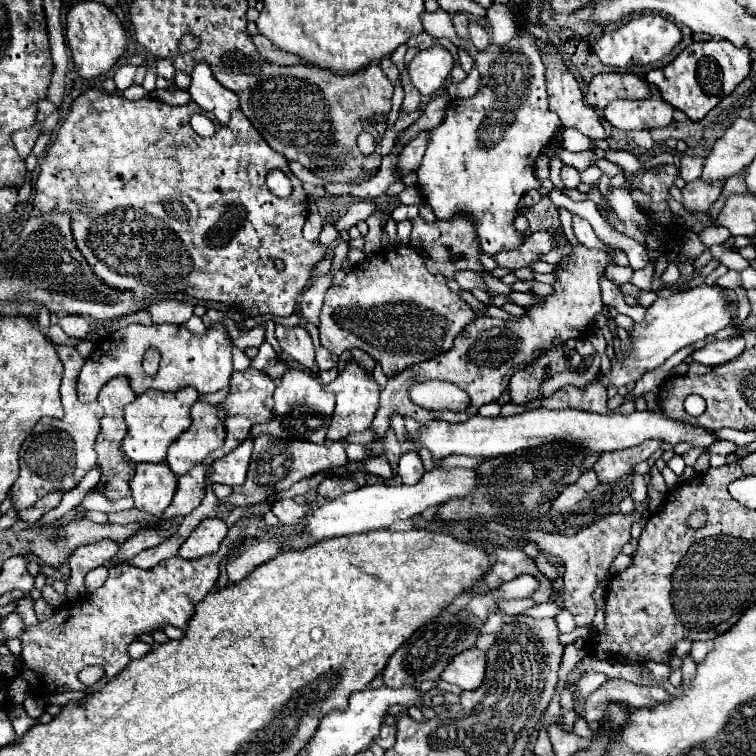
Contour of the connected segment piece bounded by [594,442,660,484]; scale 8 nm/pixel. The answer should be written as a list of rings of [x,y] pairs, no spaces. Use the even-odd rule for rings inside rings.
[[[642,442],[636,448],[618,450],[612,454],[600,454],[598,462],[594,464],[598,482],[606,484],[606,482],[614,482],[614,480],[630,474],[638,462],[648,460],[658,448],[660,448],[660,442]]]

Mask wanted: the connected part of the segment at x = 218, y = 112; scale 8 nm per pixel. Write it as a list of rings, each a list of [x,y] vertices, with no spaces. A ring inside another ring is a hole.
[[[200,62],[192,70],[190,96],[202,110],[212,112],[220,124],[226,124],[232,110],[238,108],[238,96],[214,78],[206,62]]]

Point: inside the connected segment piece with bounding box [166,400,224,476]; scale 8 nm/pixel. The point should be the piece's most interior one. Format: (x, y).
(206, 433)

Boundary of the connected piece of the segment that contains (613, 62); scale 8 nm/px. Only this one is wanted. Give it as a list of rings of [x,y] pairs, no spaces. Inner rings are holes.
[[[642,14],[642,16],[626,22],[620,30],[612,32],[612,36],[602,36],[596,42],[594,52],[598,54],[598,58],[604,64],[608,64],[612,68],[624,68],[630,64],[652,64],[652,62],[662,60],[666,54],[672,52],[672,48],[680,40],[682,40],[682,32],[674,22],[670,22],[668,18],[664,18],[660,14]]]

